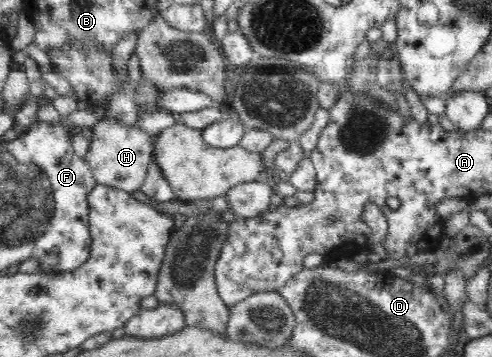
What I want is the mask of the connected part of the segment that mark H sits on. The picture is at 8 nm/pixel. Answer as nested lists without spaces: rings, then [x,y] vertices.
[[[105,117],[90,128],[93,136],[84,159],[88,162],[96,181],[129,193],[140,190],[151,164],[153,138],[136,124],[128,126],[116,120],[107,120]]]

